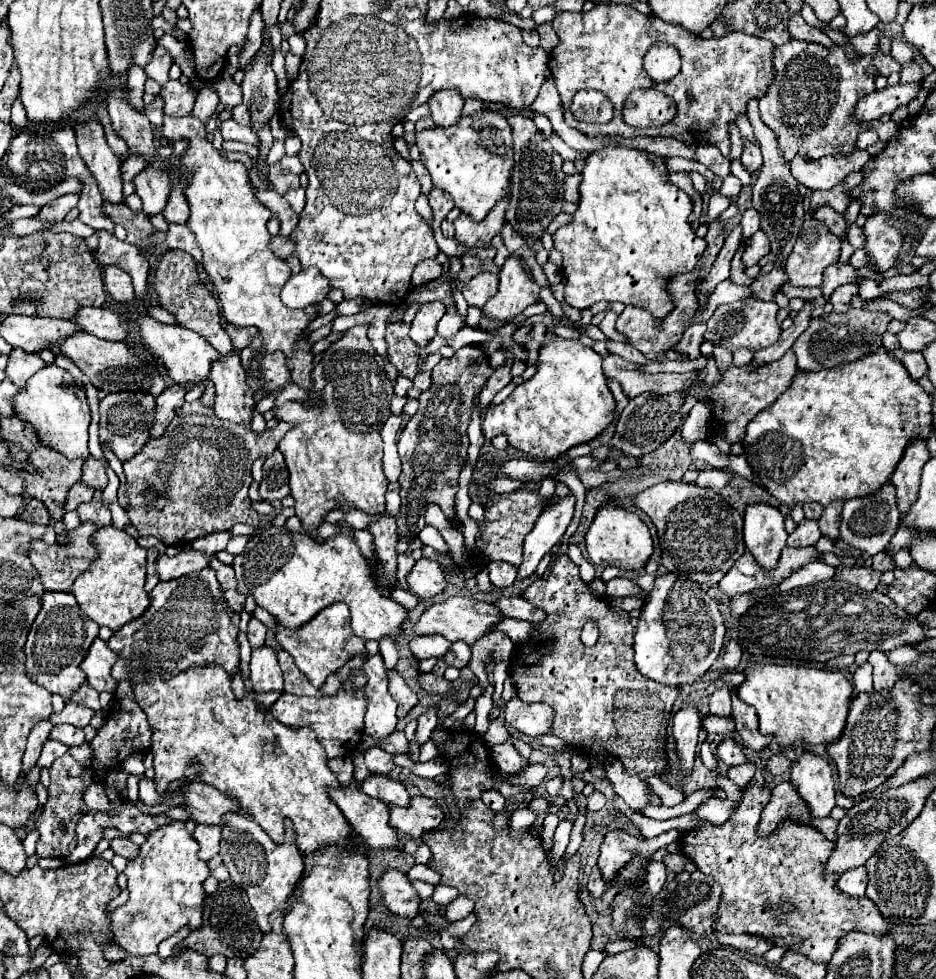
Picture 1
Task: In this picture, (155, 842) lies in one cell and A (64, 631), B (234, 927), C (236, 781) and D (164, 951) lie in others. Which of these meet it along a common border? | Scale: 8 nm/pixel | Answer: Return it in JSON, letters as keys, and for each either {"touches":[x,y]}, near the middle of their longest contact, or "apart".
{"A":"apart","B":{"touches":[201,914]},"C":"apart","D":{"touches":[173,934]}}

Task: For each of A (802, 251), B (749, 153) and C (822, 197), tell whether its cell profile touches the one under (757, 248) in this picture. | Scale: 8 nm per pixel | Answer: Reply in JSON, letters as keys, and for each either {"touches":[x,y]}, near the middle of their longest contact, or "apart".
{"A":"apart","B":"apart","C":"apart"}

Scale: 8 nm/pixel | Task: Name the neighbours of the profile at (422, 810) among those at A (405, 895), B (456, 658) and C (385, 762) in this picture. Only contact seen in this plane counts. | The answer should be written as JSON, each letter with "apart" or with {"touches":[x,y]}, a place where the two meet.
{"A":"apart","B":"apart","C":"apart"}

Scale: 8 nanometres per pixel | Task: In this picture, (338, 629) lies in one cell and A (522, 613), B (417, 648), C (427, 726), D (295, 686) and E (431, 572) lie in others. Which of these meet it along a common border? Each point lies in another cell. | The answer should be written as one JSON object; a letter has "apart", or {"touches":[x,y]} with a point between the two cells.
{"A":"apart","B":"apart","C":"apart","D":{"touches":[299,669]},"E":"apart"}

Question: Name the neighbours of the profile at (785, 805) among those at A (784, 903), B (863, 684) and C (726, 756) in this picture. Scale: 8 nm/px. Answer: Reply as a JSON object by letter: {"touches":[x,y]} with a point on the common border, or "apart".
{"A":{"touches":[779,823]},"B":"apart","C":"apart"}

